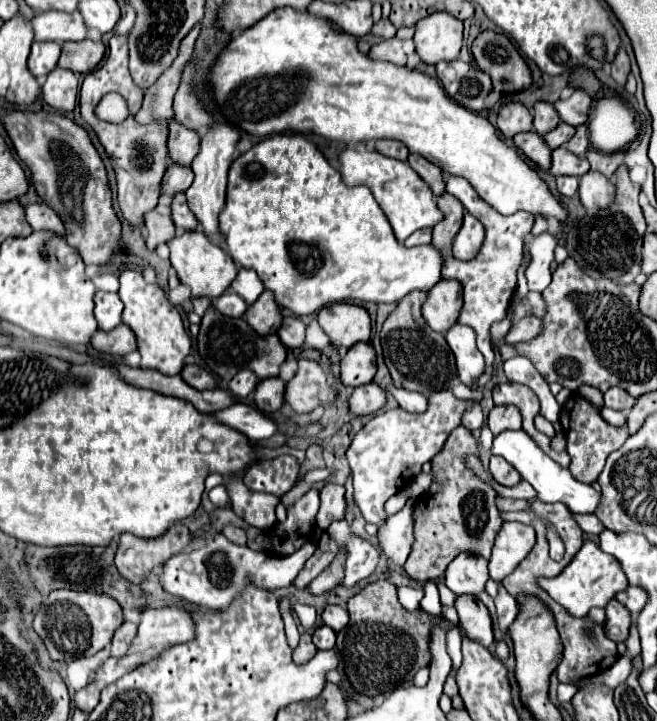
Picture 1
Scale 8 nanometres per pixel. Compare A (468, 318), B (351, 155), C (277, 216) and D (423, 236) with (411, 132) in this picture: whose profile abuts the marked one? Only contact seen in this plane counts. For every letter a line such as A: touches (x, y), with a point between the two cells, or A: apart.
A: touches (488, 202)
B: touches (357, 142)
C: touches (282, 133)
D: apart

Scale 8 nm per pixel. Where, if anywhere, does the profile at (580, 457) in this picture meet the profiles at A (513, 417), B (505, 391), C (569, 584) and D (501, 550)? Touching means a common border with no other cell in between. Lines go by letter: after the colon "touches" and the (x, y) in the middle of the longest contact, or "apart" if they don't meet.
A: apart
B: touches (569, 457)
C: apart
D: apart

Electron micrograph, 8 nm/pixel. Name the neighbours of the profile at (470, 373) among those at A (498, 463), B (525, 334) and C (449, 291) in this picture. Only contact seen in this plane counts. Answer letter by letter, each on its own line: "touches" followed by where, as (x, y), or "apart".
A: apart
B: apart
C: touches (450, 326)

